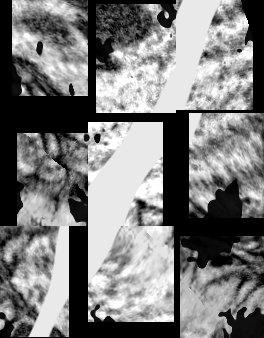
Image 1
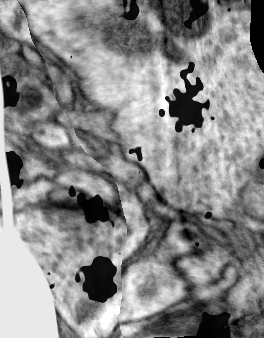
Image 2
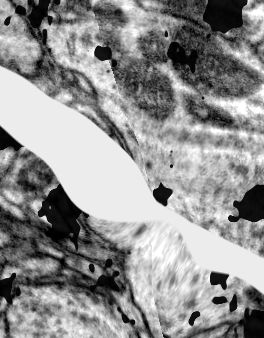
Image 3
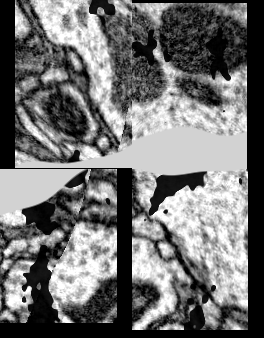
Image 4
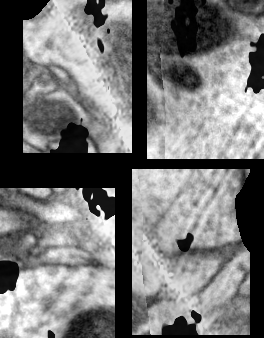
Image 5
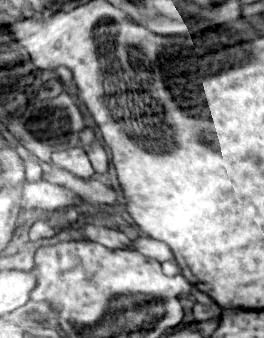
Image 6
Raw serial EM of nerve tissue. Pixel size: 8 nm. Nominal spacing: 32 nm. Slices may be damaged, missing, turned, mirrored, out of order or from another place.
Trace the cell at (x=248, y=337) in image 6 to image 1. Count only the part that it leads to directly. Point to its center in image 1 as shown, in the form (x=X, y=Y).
(x=223, y=291)

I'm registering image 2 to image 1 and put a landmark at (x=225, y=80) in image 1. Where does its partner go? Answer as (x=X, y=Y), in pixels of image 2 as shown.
(x=250, y=96)

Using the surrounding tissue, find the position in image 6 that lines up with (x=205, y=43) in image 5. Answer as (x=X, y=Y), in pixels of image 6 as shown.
(x=216, y=68)

